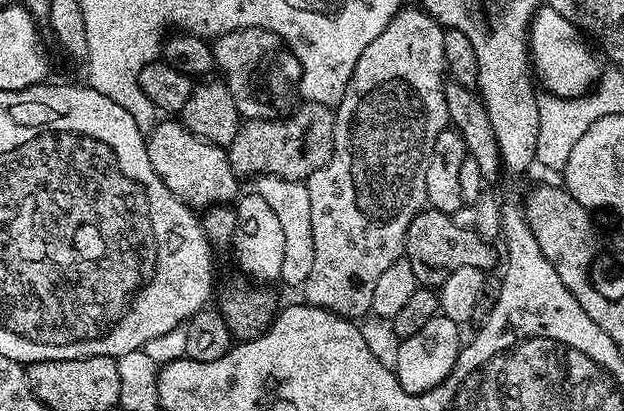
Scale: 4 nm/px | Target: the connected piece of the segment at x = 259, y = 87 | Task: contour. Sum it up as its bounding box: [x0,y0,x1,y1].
[212,27,301,121]

